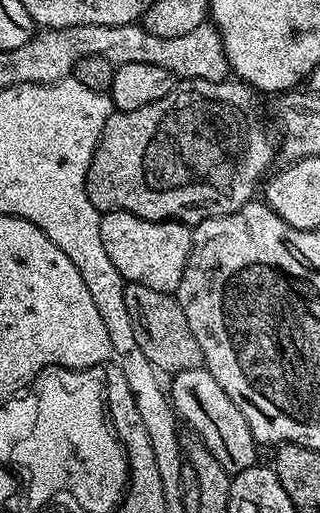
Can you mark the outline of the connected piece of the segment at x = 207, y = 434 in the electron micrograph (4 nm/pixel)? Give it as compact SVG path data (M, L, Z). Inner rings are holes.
M205 366L196 370L184 370L183 372L173 373L171 382L168 384L168 395L170 403L174 405L174 411L179 421L186 424L191 433L199 436L208 446L210 453L228 470L231 474L237 474L255 467L259 463L258 451L260 445L255 440L252 430L248 426L248 418L240 414L236 407L236 402L224 394L220 387L220 382L212 378L212 374Z

